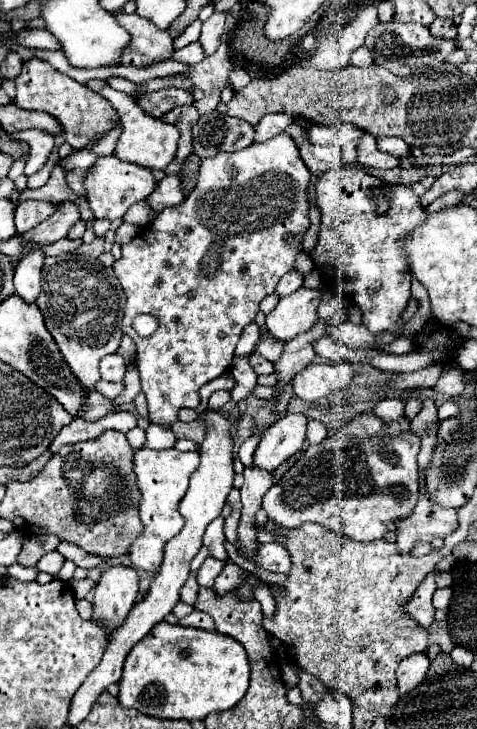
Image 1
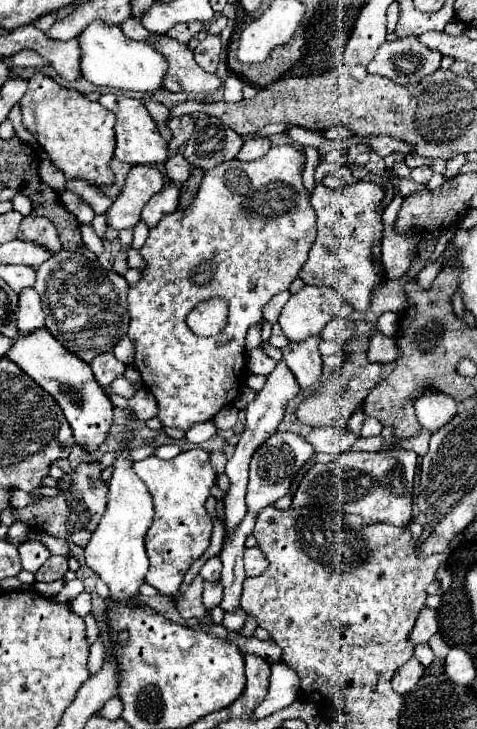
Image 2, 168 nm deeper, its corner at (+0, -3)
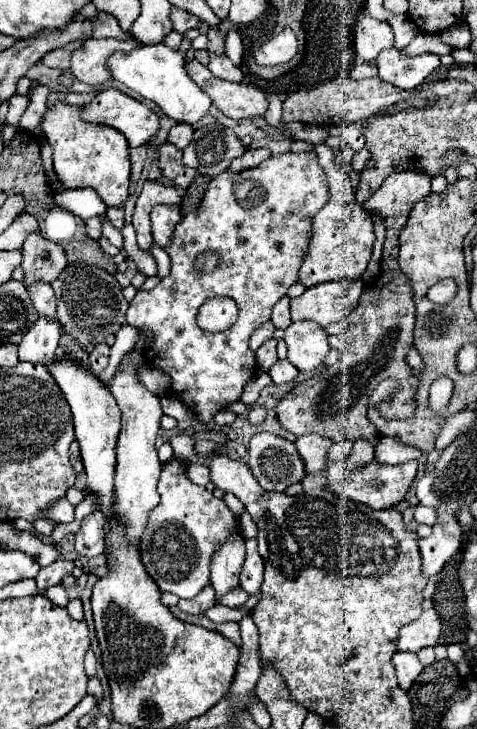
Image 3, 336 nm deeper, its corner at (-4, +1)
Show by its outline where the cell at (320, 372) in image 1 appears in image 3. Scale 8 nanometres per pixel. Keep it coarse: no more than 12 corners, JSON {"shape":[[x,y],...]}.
{"shape":[[318,323],[284,331],[288,361],[298,371],[322,365],[330,351]]}

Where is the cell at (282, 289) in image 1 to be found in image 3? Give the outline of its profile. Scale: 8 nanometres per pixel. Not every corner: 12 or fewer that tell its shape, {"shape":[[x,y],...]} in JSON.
{"shape":[[282,297],[272,309],[272,323],[286,329],[290,321],[290,299]]}

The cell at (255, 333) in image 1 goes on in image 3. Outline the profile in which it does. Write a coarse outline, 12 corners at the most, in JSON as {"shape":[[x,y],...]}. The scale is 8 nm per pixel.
{"shape":[[268,321],[254,331],[250,349],[258,351],[264,341],[272,339],[274,325]]}

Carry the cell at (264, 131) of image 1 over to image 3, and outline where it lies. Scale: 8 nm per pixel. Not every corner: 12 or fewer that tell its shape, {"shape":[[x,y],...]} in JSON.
{"shape":[[248,149],[234,159],[230,171],[258,167],[270,157],[270,149]]}

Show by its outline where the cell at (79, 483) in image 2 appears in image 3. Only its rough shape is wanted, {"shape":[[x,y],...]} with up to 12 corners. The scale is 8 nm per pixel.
{"shape":[[94,511],[76,533],[76,551],[98,557],[106,549],[102,513]]}

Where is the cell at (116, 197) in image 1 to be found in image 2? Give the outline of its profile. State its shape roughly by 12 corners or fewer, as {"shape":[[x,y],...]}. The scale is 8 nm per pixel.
{"shape":[[156,167],[128,171],[106,211],[116,231],[134,227],[140,211],[164,187]]}

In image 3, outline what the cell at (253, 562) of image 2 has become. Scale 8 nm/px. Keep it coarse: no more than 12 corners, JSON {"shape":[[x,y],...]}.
{"shape":[[246,539],[246,559],[240,587],[258,593],[264,579],[264,563],[256,539]]}

